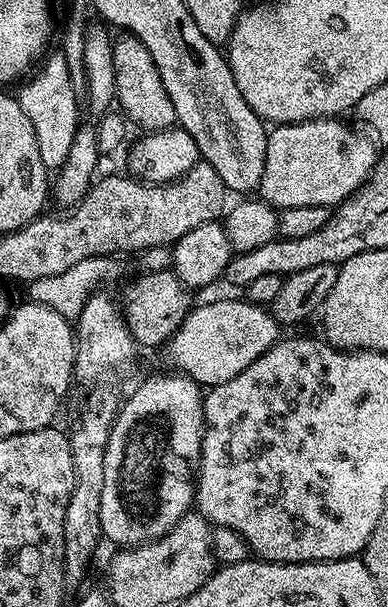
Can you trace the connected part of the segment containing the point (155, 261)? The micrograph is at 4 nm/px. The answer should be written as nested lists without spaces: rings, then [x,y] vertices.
[[[151,246],[147,250],[136,252],[129,258],[121,255],[100,255],[97,258],[87,258],[79,261],[77,265],[71,266],[64,273],[56,274],[53,277],[37,278],[33,283],[28,284],[28,298],[35,303],[47,305],[55,310],[64,319],[75,321],[82,312],[83,305],[100,287],[99,283],[111,283],[113,281],[128,278],[130,275],[154,275],[172,268],[173,254],[170,246]]]

